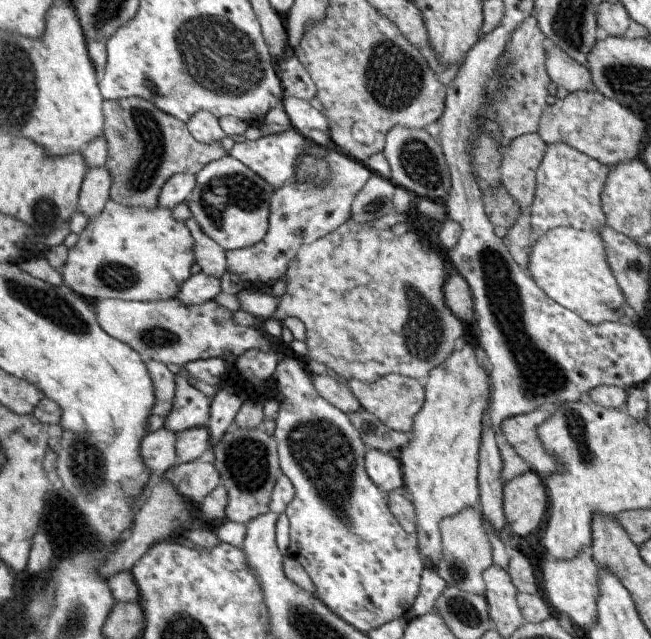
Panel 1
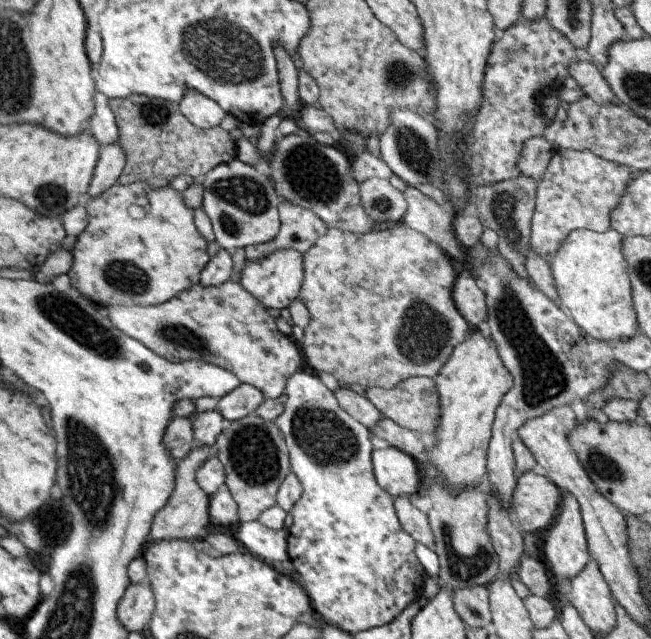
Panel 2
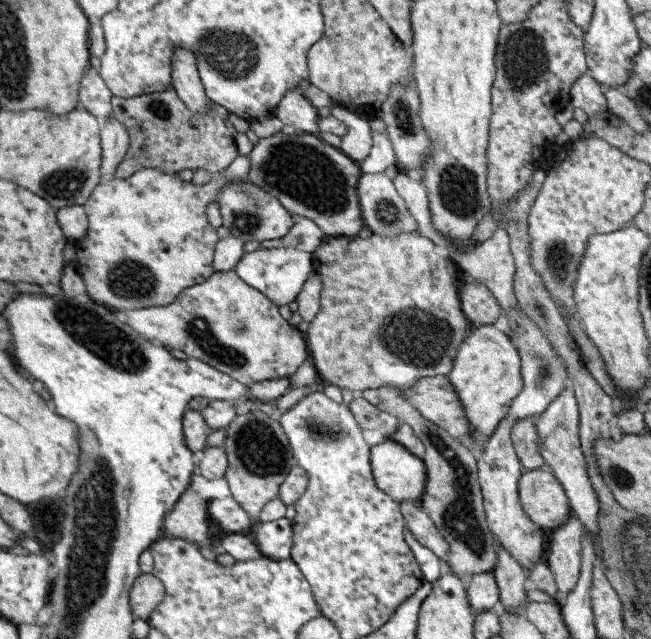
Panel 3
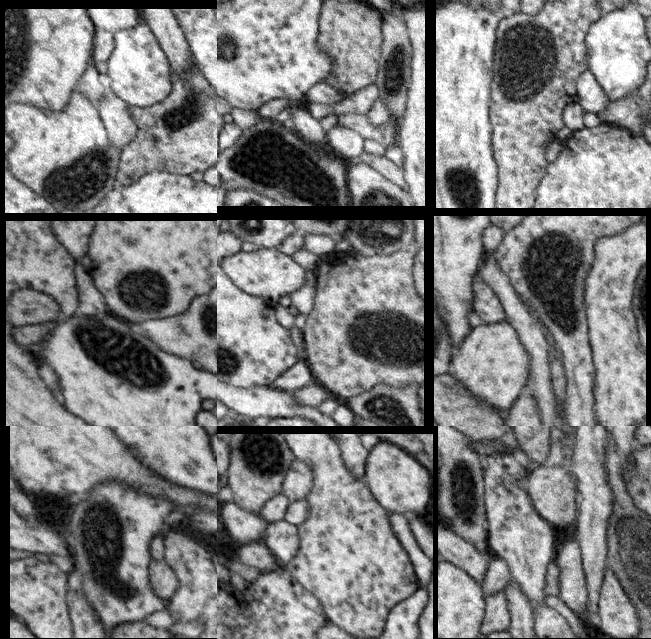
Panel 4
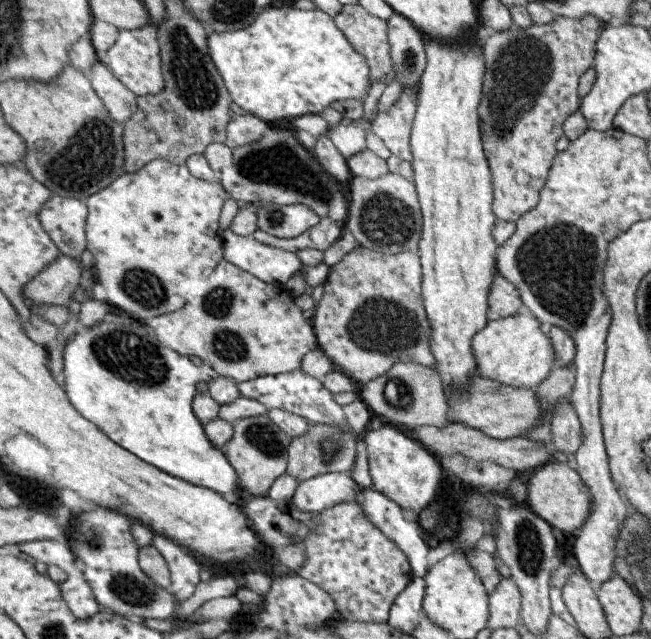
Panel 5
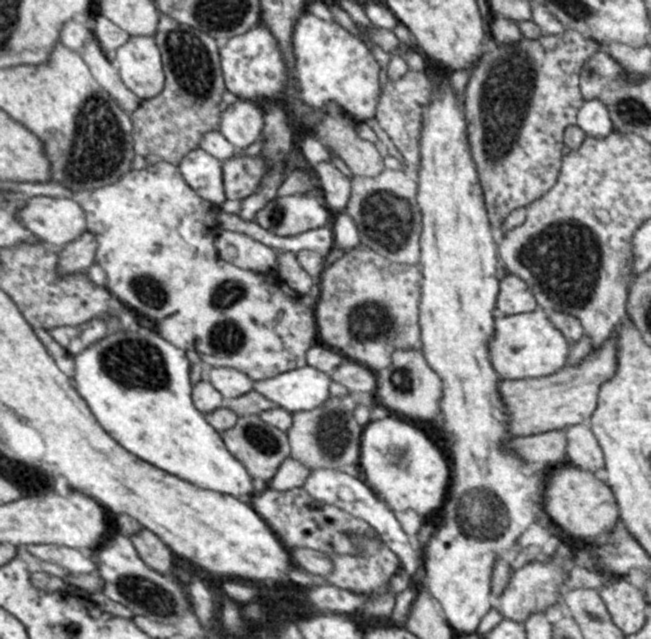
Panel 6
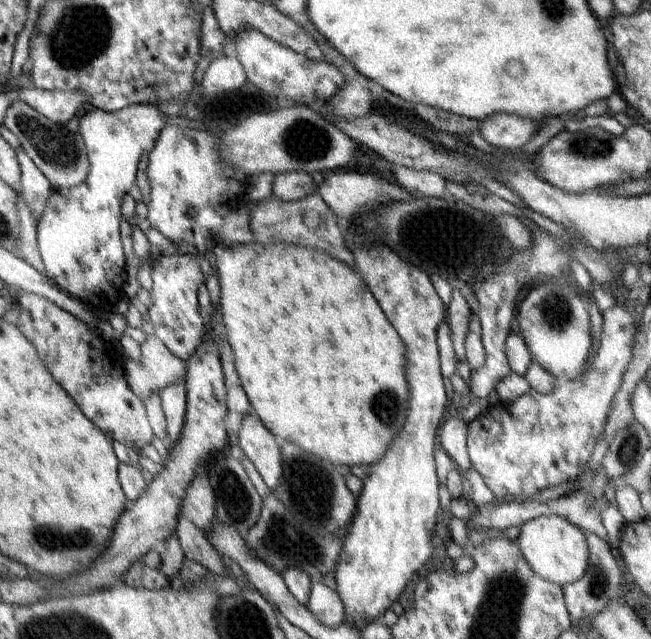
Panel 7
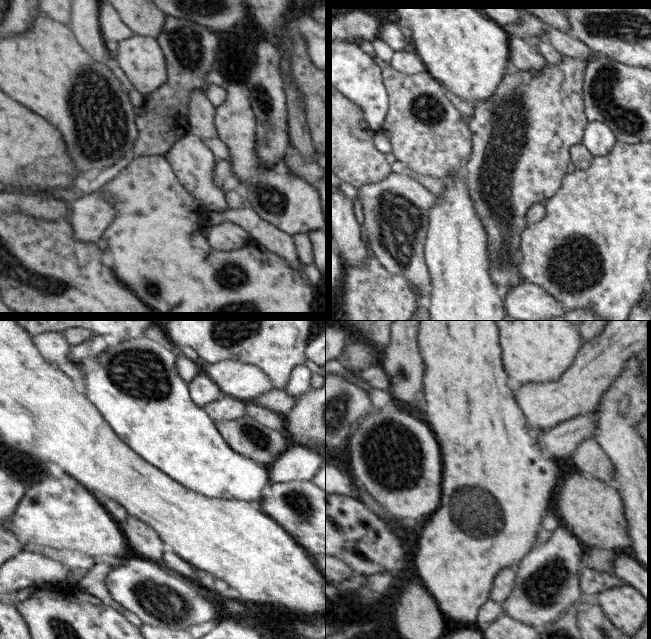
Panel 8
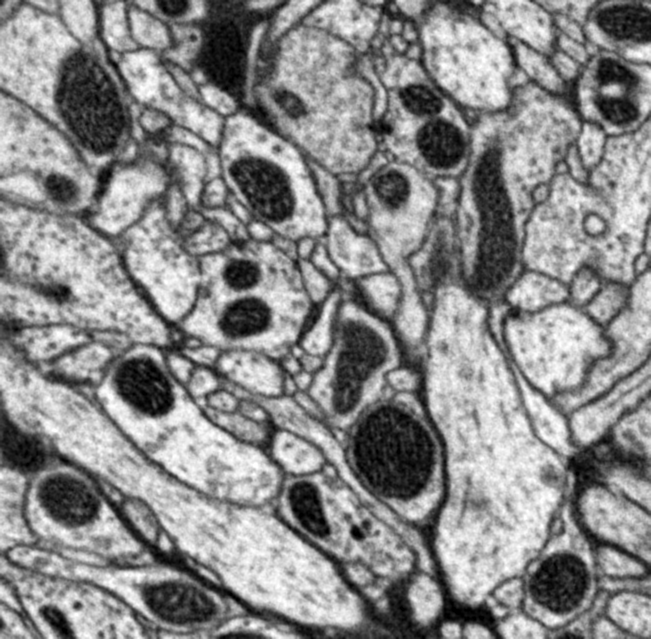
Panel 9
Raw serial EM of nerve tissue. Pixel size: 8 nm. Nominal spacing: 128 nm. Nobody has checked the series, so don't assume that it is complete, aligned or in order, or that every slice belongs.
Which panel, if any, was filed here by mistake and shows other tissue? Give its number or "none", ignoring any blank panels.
7

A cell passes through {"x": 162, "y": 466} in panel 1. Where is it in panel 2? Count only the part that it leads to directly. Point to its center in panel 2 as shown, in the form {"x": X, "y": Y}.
{"x": 179, "y": 440}

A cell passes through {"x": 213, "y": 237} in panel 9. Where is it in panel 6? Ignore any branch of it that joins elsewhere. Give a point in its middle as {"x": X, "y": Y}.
{"x": 239, "y": 249}

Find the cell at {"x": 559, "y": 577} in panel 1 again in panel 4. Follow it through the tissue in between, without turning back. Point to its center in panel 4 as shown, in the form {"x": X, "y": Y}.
{"x": 620, "y": 618}

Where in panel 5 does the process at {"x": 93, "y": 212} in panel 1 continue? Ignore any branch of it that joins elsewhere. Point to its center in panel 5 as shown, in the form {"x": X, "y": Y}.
{"x": 121, "y": 103}

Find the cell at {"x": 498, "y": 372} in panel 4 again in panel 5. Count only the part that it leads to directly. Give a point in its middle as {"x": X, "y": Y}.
{"x": 517, "y": 350}

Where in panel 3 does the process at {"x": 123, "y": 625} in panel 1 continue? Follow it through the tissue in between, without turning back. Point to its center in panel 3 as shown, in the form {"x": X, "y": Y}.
{"x": 148, "y": 592}

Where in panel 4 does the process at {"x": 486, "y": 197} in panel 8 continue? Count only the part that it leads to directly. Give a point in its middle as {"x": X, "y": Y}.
{"x": 538, "y": 59}

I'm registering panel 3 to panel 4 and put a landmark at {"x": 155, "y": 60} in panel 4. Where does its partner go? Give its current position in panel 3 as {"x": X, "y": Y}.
{"x": 151, "y": 52}

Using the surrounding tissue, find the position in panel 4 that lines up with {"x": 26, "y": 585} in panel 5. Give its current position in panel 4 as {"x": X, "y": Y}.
{"x": 35, "y": 584}

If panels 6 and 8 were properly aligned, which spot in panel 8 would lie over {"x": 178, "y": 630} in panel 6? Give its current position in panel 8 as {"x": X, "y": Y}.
{"x": 177, "y": 631}

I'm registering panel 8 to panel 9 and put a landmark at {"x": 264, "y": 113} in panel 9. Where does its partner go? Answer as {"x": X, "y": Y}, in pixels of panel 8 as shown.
{"x": 263, "y": 105}

